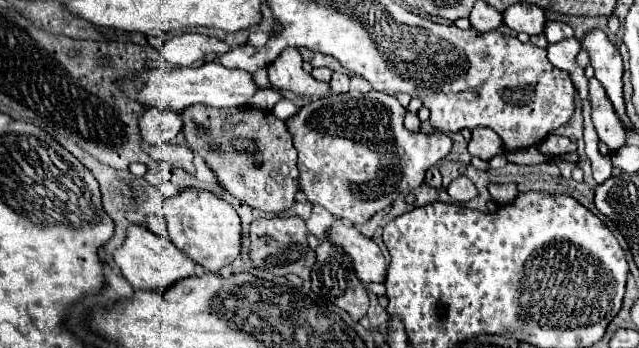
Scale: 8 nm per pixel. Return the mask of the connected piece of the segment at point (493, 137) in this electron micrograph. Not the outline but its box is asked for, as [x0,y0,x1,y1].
[468,127,502,161]

